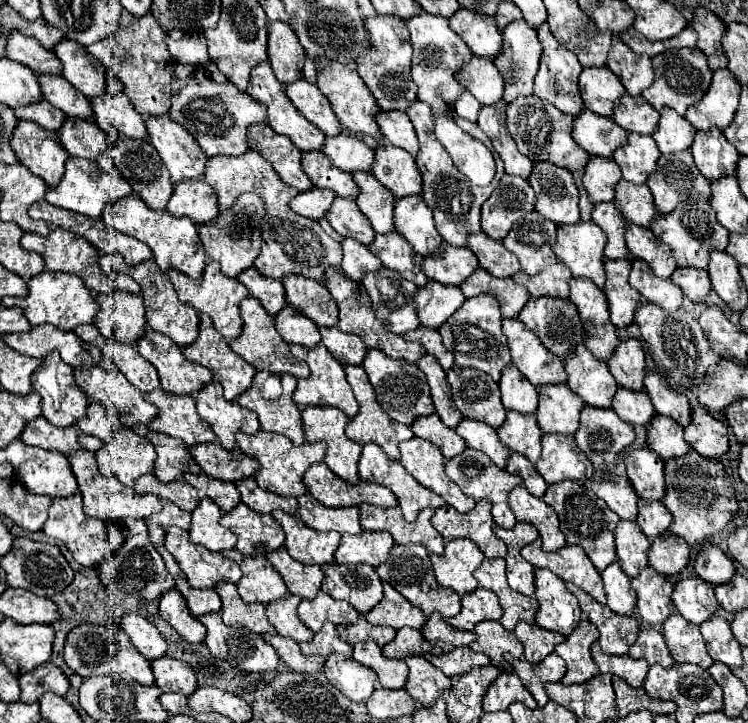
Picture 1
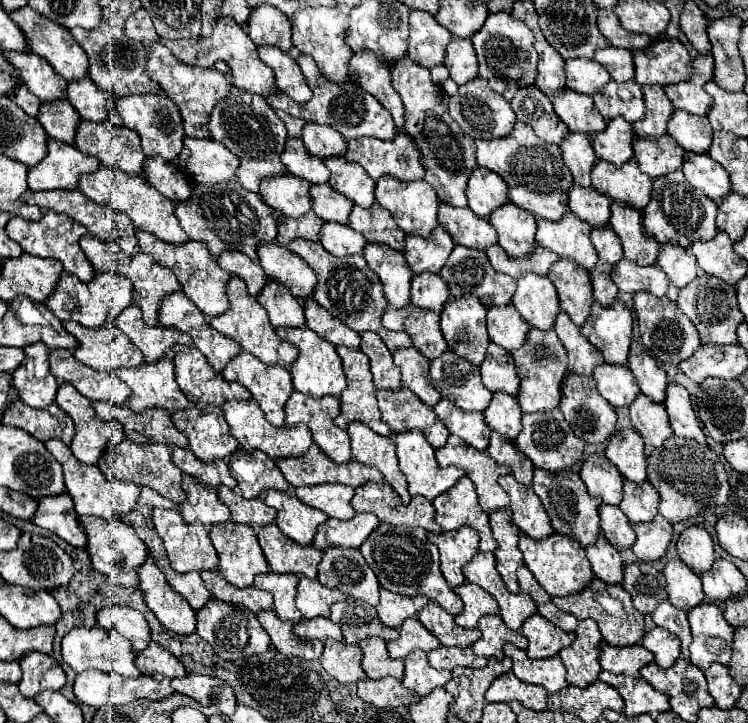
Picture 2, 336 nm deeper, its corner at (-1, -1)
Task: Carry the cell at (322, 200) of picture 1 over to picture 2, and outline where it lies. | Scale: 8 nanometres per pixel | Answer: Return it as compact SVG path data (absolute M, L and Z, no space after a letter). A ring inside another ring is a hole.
M286 174L278 180L262 182L262 196L264 202L278 210L284 216L300 218L310 212L312 196L310 196L310 182L292 174Z

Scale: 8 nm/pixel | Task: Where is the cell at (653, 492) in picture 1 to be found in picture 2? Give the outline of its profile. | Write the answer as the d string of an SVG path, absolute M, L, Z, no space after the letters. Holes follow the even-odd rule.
M622 428L606 448L608 460L618 468L618 472L636 484L644 484L646 476L646 454L642 436L634 428Z

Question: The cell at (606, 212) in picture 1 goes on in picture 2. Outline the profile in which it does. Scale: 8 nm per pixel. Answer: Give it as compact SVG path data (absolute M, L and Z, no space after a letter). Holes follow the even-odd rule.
M572 186L568 192L568 206L570 210L584 222L588 222L592 228L604 228L610 222L610 206L612 200L600 192L596 192L592 186Z

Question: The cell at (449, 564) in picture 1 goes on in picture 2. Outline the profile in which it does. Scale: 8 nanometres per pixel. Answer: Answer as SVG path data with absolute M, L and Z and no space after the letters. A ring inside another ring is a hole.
M468 526L442 532L442 534L428 534L428 540L438 546L440 550L440 570L448 582L448 586L456 588L464 584L462 568L470 562L478 552L478 534Z

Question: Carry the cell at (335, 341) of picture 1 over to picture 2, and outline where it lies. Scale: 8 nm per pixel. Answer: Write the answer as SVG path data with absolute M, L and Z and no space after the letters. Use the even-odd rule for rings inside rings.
M304 300L304 312L306 312L306 326L314 330L318 336L328 340L334 346L348 346L352 350L360 348L360 334L350 330L346 324L338 322L328 310L318 306L318 302Z

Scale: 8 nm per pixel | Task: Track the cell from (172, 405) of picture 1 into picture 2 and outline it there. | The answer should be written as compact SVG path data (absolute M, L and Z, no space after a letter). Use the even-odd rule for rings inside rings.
M166 358L158 364L144 364L140 368L122 368L118 376L132 390L128 406L134 412L144 412L148 408L176 412L188 406L186 396L178 390L172 358Z

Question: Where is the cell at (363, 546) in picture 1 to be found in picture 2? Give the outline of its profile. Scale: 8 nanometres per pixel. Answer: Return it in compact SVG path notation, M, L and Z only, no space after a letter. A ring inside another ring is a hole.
M356 514L352 520L334 520L328 518L316 538L314 538L314 548L316 550L326 550L330 546L342 546L342 548L360 548L366 538L378 528L380 520L376 514Z

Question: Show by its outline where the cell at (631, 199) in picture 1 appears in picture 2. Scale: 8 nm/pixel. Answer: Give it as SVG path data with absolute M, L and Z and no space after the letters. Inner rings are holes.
M598 160L592 168L592 186L616 202L626 202L628 206L644 210L650 202L652 180L634 166L634 160L626 162L620 170L610 166L610 162Z

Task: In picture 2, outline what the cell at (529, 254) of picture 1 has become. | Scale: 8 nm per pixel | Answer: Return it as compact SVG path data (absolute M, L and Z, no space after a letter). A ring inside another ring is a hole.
M508 202L492 212L490 224L498 232L498 244L510 258L526 258L536 248L536 218Z

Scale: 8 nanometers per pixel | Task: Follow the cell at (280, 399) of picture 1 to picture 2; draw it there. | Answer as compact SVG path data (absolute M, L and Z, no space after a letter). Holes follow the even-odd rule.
M240 352L238 356L234 356L234 358L226 364L222 376L224 376L226 380L230 380L230 382L236 380L236 382L240 382L242 386L246 386L246 390L248 390L248 392L252 394L252 398L260 404L260 408L262 408L264 414L266 414L266 420L268 420L272 426L278 426L278 428L284 426L284 418L286 418L284 406L286 406L288 398L290 398L292 392L294 392L294 388L292 388L292 378L290 378L290 372L288 372L286 368L282 368L282 366L266 366L266 364L262 364L256 356L248 354L248 352Z

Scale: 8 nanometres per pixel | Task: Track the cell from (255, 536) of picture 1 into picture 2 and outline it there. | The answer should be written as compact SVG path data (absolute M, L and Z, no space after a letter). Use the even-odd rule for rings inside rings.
M218 486L218 498L230 508L232 512L230 520L234 524L244 524L252 526L254 530L260 530L276 520L276 510L266 506L262 498L246 500L236 490L230 490L226 486Z

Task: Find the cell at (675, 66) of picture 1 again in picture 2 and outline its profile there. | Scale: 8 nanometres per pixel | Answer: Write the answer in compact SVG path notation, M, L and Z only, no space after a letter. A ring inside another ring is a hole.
M658 38L646 50L634 50L636 82L640 86L670 86L694 76L692 54L680 40Z

